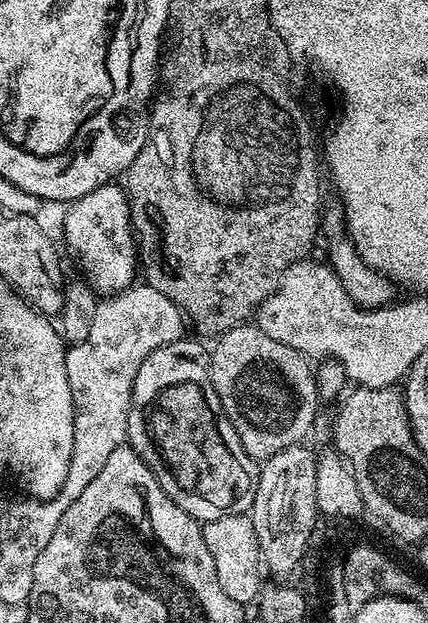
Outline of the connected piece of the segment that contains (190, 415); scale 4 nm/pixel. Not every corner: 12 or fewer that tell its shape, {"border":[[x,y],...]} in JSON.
{"border":[[158,346],[127,442],[202,524],[247,514],[260,467],[208,351]]}

